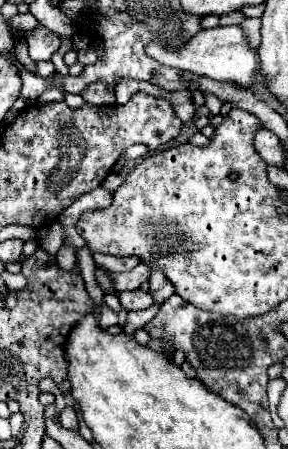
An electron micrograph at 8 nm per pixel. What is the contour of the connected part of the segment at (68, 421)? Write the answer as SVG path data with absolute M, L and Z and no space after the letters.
M65 406L63 414L61 414L61 426L67 430L73 430L73 432L79 430L79 418L77 418L77 412L73 410L73 406Z

